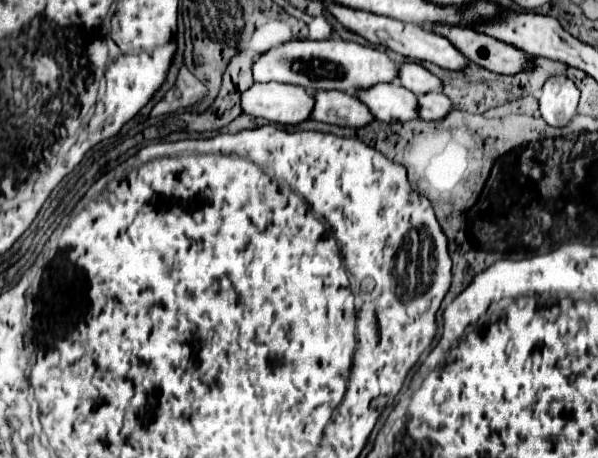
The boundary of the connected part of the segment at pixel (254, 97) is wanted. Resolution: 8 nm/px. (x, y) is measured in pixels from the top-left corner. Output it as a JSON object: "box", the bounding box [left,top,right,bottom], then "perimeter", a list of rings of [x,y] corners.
{"box":[243,83,315,125],"perimeter":[[[255,83],[243,93],[243,113],[279,125],[299,125],[311,119],[315,91],[291,83]]]}

